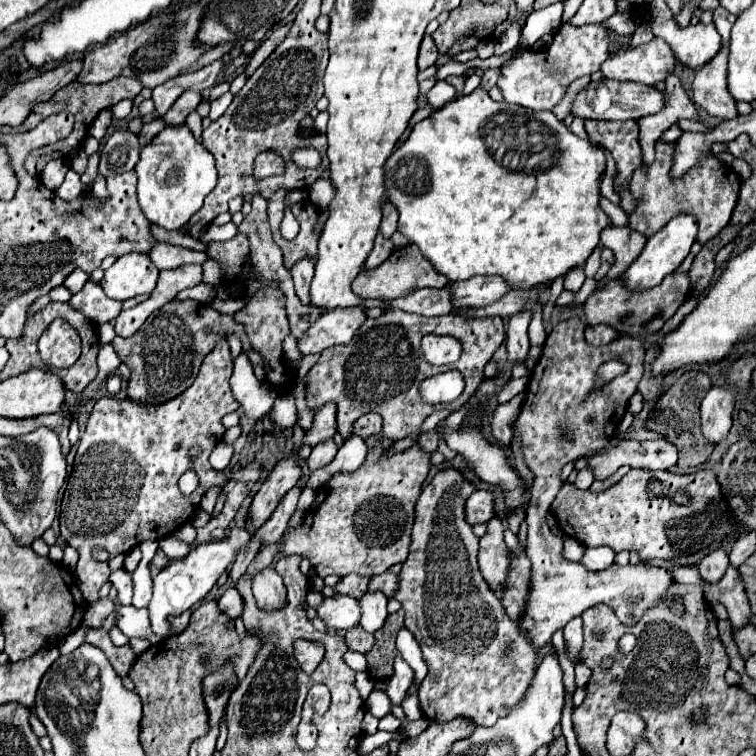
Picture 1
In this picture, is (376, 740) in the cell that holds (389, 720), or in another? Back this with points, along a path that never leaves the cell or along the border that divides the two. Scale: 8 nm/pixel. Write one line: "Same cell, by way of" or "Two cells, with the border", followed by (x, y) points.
Two cells, with the border (378, 731), (387, 731), (394, 733), (397, 732), (397, 730), (402, 724)

